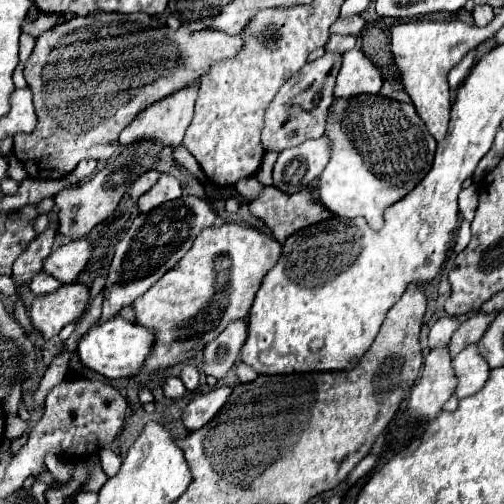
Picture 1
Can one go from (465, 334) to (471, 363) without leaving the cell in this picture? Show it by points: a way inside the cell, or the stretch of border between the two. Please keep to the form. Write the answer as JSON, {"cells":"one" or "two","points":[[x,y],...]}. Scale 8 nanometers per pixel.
{"cells":"two","points":[[452,359],[456,357],[456,355],[459,354],[459,352],[462,352],[465,348],[467,348],[467,346],[476,343]]}

